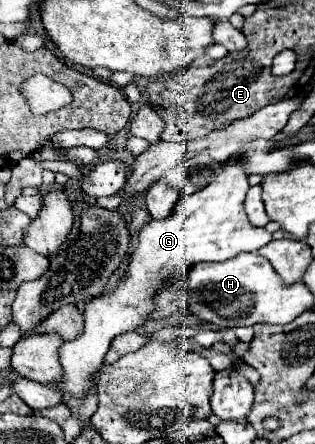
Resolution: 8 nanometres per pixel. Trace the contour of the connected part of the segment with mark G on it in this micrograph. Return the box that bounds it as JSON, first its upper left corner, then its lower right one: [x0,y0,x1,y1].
[52,161,272,399]

